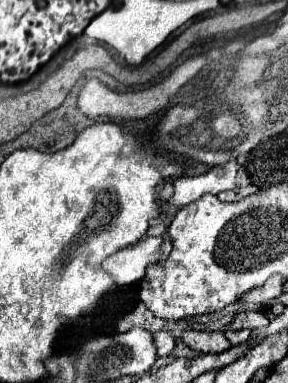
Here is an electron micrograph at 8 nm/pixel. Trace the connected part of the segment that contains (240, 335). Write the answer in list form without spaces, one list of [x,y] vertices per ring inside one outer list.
[[[237,330],[237,332],[225,332],[225,338],[231,342],[231,346],[239,346],[239,344],[245,344],[251,336],[251,330]]]

